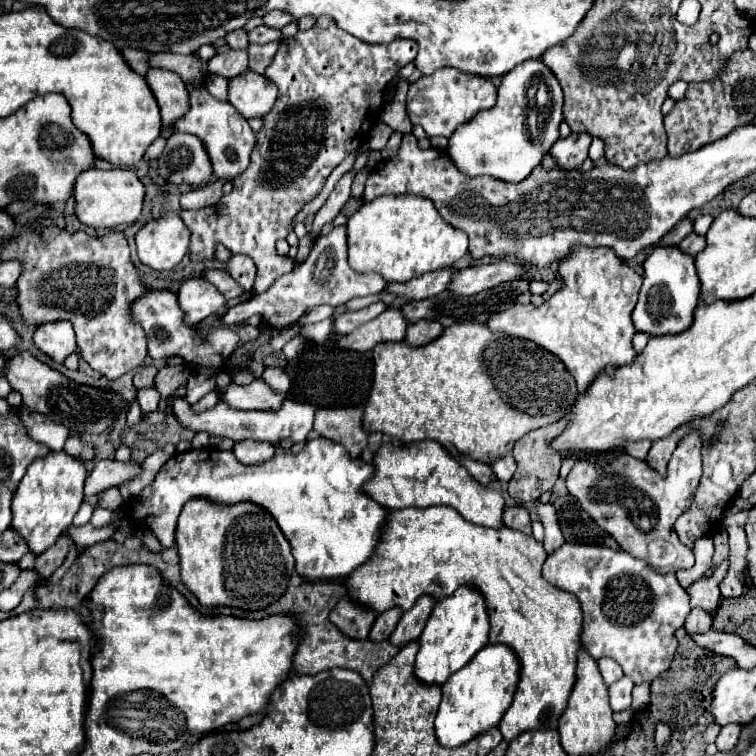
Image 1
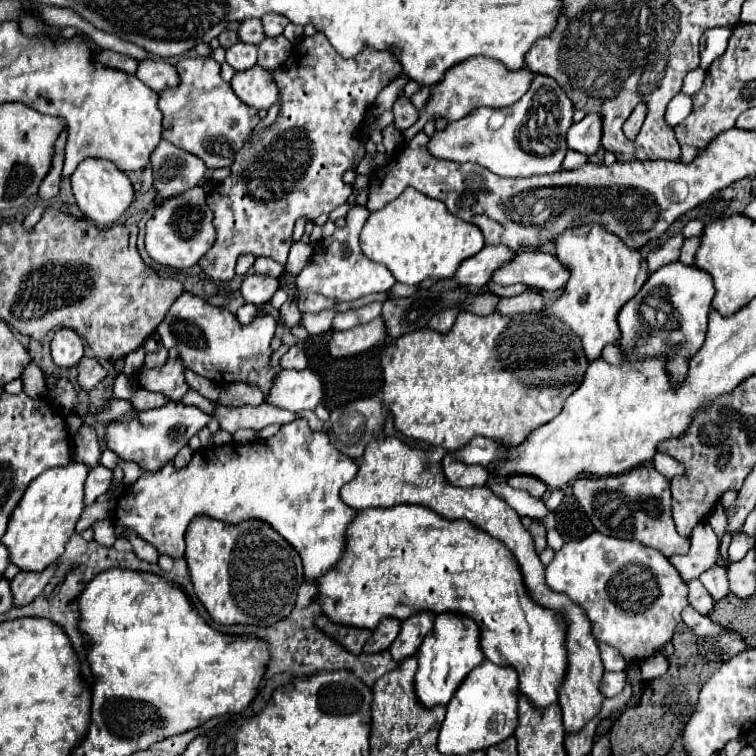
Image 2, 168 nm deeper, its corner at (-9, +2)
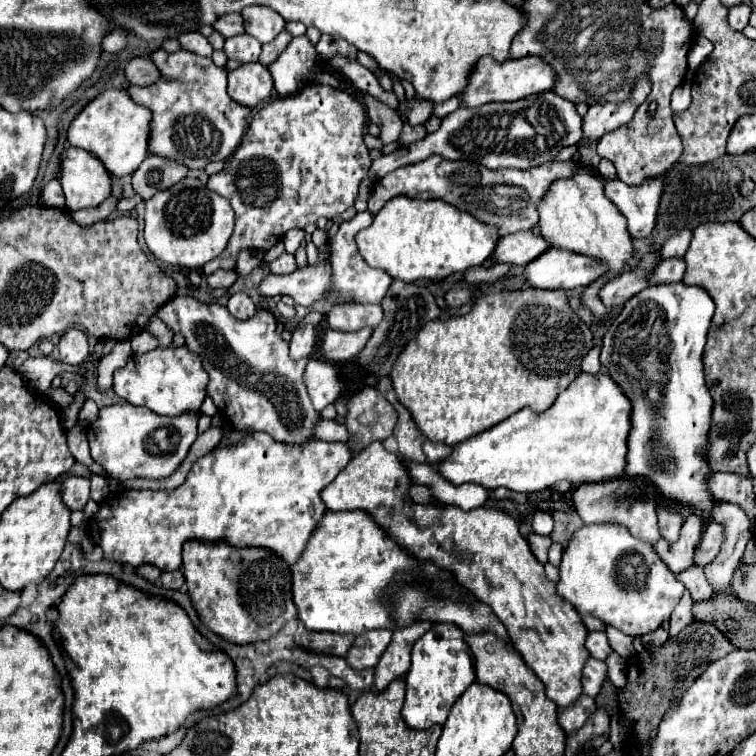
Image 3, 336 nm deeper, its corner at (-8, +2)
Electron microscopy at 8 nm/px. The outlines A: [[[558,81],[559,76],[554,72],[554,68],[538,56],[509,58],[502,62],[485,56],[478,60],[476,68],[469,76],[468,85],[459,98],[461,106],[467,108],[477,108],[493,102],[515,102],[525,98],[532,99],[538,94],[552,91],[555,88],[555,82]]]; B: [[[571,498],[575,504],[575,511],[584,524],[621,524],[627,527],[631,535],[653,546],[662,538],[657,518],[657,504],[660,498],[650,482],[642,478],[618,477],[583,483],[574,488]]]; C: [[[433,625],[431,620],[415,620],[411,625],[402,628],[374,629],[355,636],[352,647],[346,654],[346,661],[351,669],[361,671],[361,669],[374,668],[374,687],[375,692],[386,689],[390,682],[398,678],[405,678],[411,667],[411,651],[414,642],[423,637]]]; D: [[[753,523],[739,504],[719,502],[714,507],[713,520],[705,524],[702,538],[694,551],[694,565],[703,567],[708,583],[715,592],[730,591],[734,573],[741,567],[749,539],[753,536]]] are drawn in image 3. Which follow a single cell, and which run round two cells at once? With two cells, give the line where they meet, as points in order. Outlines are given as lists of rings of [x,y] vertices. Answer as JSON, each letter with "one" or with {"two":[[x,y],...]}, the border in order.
{"A":"one","B":"one","C":{"two":[[393,630],[387,646],[374,667]]},"D":{"two":[[713,521],[717,522],[724,529],[724,538],[721,541],[717,555],[703,567]]}}

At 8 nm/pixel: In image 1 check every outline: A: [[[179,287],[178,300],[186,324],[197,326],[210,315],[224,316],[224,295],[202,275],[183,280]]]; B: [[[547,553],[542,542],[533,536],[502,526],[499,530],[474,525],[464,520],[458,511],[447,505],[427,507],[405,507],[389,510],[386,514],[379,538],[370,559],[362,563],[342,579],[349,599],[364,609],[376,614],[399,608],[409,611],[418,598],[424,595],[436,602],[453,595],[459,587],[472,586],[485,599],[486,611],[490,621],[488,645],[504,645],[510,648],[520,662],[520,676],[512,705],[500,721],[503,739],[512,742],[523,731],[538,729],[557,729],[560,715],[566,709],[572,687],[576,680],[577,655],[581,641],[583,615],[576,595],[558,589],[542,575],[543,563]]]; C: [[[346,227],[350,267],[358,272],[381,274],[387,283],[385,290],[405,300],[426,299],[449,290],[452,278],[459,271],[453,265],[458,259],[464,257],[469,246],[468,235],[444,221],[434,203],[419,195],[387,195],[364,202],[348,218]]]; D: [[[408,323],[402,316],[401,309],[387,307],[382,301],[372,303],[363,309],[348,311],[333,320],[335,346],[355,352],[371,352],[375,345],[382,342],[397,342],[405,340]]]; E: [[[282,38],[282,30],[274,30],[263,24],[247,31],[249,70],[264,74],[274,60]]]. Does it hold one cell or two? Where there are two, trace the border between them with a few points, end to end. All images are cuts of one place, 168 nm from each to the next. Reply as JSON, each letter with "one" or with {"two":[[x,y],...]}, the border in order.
{"A":"one","B":"one","C":{"two":[[452,266],[428,271],[406,282],[389,282],[387,284]]},"D":{"two":[[387,307],[380,314],[360,324],[346,334],[336,335]]},"E":{"two":[[278,42],[274,40],[272,42],[249,44]]}}

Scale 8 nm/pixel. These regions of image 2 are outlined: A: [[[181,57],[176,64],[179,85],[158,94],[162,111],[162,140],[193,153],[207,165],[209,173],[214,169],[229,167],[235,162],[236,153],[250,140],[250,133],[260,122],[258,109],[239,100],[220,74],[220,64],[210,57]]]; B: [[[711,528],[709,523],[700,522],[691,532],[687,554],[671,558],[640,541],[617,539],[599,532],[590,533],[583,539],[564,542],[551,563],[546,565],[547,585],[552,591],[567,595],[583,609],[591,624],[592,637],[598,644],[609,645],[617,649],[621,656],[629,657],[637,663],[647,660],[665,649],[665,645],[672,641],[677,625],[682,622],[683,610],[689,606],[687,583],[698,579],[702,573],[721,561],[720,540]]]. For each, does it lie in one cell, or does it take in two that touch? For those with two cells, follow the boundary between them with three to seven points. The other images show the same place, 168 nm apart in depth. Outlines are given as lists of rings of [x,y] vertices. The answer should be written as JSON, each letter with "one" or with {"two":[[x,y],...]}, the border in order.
{"A":"one","B":{"two":[[669,558],[668,560],[686,583]]}}

